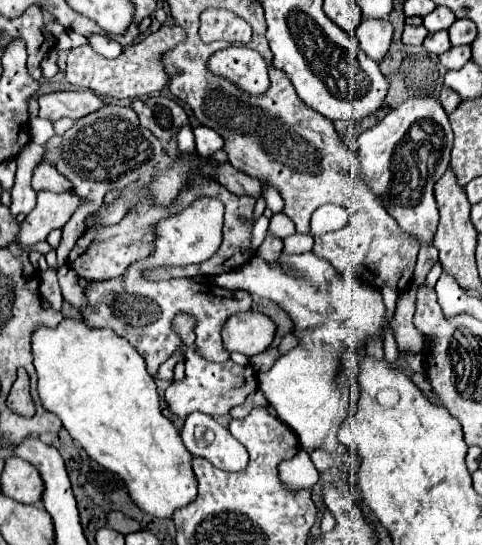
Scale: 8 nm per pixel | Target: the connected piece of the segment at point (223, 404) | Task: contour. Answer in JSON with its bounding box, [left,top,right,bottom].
[165,342,257,420]

